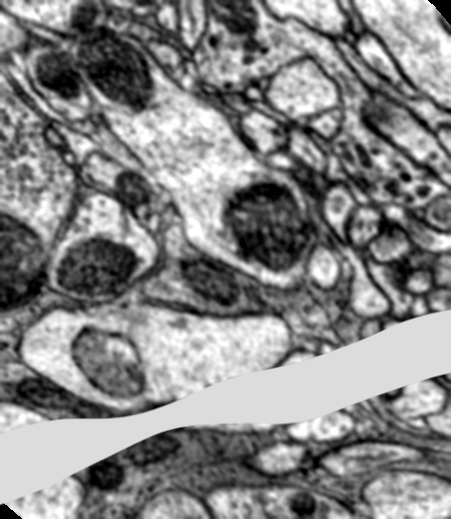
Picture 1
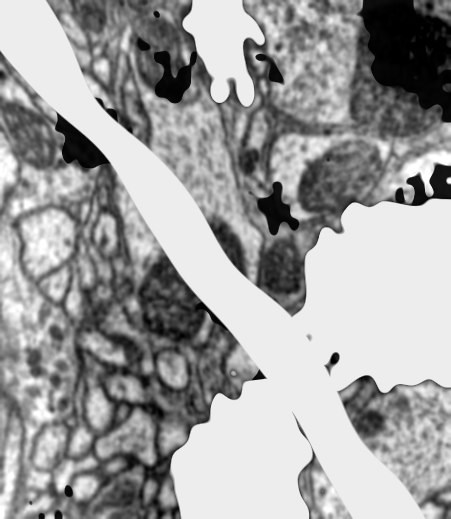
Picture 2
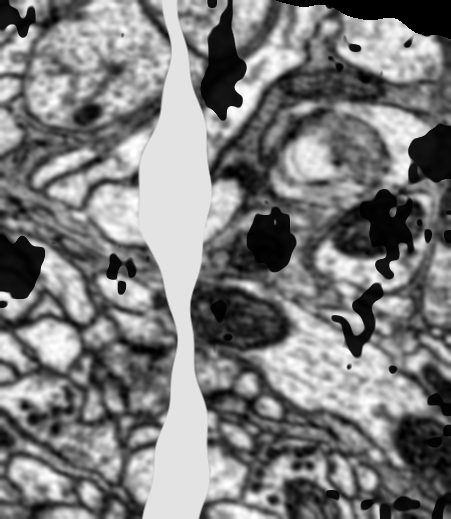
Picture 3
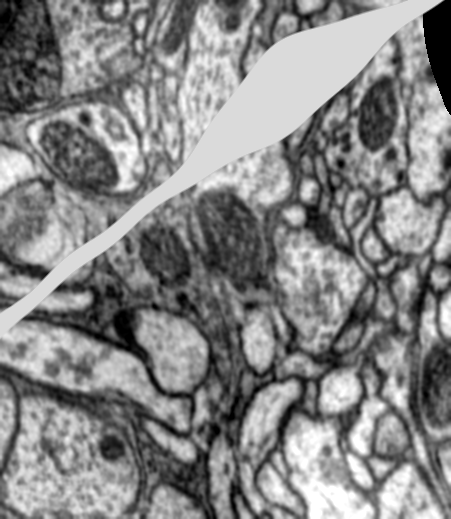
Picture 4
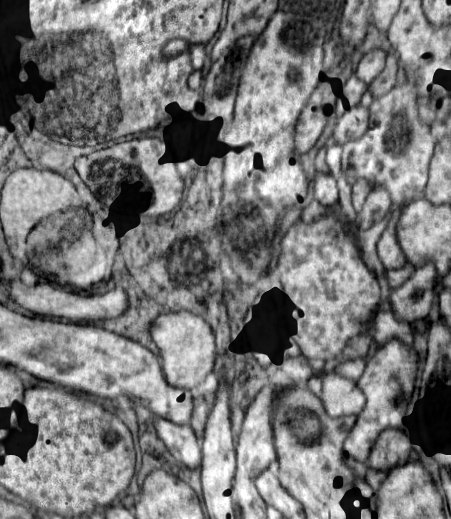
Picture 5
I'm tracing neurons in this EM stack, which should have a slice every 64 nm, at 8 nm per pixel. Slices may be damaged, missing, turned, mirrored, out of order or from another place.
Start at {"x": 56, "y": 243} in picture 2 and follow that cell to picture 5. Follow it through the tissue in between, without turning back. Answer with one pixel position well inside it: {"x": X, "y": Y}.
{"x": 432, "y": 235}

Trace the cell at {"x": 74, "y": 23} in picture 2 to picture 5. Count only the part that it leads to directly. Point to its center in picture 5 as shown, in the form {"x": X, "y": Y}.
{"x": 370, "y": 67}

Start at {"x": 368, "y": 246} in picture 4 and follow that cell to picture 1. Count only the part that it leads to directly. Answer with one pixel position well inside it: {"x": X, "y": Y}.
{"x": 326, "y": 124}

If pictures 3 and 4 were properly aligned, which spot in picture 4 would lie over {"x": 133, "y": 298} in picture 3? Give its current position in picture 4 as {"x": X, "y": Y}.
{"x": 263, "y": 342}

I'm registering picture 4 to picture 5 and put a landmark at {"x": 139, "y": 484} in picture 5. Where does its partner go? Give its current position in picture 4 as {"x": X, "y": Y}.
{"x": 145, "y": 497}

